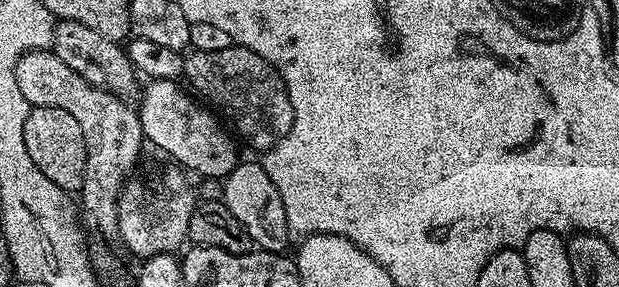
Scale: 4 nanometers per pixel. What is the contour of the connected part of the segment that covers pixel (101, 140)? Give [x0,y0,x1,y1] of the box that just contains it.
[16,49,144,235]

